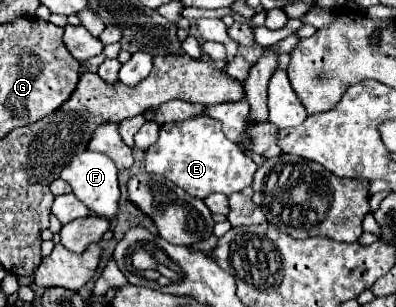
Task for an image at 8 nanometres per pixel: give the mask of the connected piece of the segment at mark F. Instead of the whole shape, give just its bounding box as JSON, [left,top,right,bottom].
[61,150,119,218]

